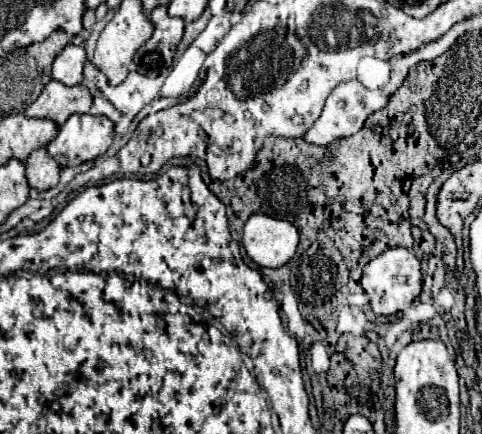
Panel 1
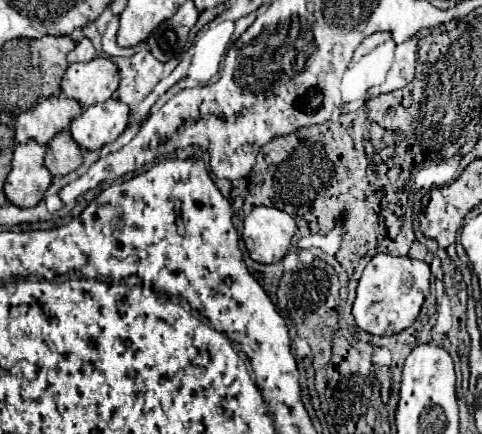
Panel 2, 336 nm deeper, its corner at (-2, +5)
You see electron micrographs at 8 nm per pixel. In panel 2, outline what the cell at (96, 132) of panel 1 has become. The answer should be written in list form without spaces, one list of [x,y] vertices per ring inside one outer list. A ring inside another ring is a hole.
[[[110,98],[104,104],[94,104],[94,106],[84,108],[82,114],[72,122],[70,132],[72,132],[72,138],[76,140],[76,144],[80,148],[84,148],[84,150],[98,150],[104,144],[114,142],[124,132],[126,126],[128,126],[128,106],[122,104],[120,100],[112,100]]]

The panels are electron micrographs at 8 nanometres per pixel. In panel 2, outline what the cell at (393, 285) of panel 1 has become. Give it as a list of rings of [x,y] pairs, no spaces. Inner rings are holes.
[[[376,254],[364,268],[358,282],[352,314],[358,328],[376,336],[390,336],[408,328],[430,292],[430,266],[422,260],[400,258],[392,254]]]

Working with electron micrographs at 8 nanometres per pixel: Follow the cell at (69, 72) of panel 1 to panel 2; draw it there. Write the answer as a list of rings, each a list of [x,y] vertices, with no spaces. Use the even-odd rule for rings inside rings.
[[[88,38],[78,42],[76,48],[68,54],[70,64],[74,64],[74,62],[90,62],[94,58],[96,58],[96,50],[94,50],[94,46],[92,46],[92,42]]]

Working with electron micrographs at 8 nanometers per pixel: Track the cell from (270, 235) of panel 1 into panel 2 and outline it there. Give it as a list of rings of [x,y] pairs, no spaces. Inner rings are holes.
[[[258,206],[244,220],[242,240],[254,262],[274,264],[284,258],[294,234],[296,222],[290,214],[278,208]]]

